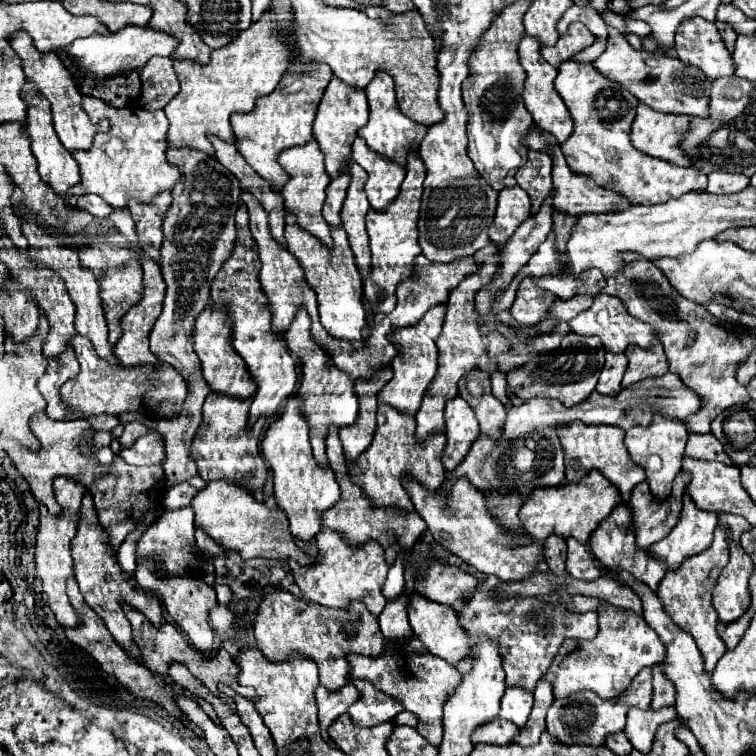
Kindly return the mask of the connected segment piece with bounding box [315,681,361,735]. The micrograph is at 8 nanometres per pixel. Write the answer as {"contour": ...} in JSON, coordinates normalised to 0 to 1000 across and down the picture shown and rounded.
{"contour":[[[462,901],[456,909],[451,909],[448,914],[433,914],[425,906],[417,914],[417,925],[419,925],[419,935],[422,935],[422,959],[425,959],[425,970],[430,972],[435,959],[440,956],[440,951],[446,946],[454,946],[459,940],[459,935],[464,930],[470,930],[475,925],[475,914],[470,909],[467,901]]]}

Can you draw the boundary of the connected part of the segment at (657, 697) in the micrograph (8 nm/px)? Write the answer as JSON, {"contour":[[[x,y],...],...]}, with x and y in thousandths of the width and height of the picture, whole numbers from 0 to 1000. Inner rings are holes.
{"contour":[[[877,877],[864,880],[864,930],[861,935],[880,935],[880,933],[893,933],[893,906],[880,896],[877,890]]]}

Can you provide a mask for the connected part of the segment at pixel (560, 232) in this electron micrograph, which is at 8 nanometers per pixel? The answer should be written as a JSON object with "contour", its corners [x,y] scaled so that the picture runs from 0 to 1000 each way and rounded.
{"contour":[[[731,279],[731,303],[734,303],[735,320],[734,327],[739,332],[747,332],[747,324],[754,313],[755,302],[758,300],[758,292],[763,287],[755,287],[750,282],[742,282],[742,279]]]}

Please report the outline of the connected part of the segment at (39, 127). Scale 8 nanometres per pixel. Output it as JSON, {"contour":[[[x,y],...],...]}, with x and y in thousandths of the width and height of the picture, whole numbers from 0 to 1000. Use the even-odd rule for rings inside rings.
{"contour":[[[36,107],[30,112],[28,128],[36,139],[36,179],[41,187],[41,200],[49,210],[49,226],[57,237],[60,245],[65,245],[75,258],[81,258],[86,266],[91,266],[89,253],[104,242],[104,221],[102,213],[94,208],[94,202],[81,192],[81,187],[75,187],[75,176],[70,171],[70,160],[67,160],[67,142],[65,134],[49,120],[49,115],[44,115],[41,107]]]}

